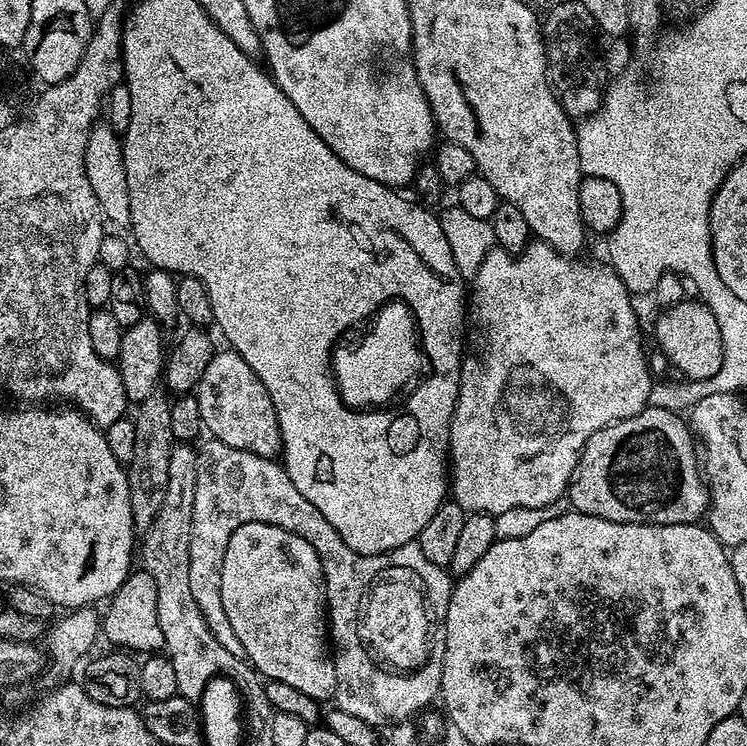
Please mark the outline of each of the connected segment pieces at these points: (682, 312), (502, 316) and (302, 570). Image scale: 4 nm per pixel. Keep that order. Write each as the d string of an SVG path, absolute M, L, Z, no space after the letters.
M696 298L670 305L657 318L655 347L668 359L673 369L681 372L681 377L689 380L710 378L722 364L721 331L714 322L714 314L710 314L708 307Z
M539 242L529 243L523 252L515 254L505 252L503 248L497 246L493 248L490 254L486 254L486 258L482 262L482 266L478 266L478 274L470 281L470 299L466 304L466 347L463 357L460 361L460 389L458 390L458 398L454 406L454 414L452 415L452 425L450 426L450 434L448 435L448 451L450 453L450 496L458 506L462 506L465 513L484 512L490 517L495 518L502 514L503 511L517 509L519 507L546 507L550 503L560 497L563 497L568 491L568 484L572 481L574 470L580 461L580 455L584 449L584 444L590 438L590 434L594 434L598 430L602 430L606 426L616 424L619 420L625 420L631 416L637 416L645 408L649 407L648 399L650 398L651 388L654 385L654 373L650 367L649 357L644 356L644 340L640 337L640 320L636 317L636 312L632 309L633 293L629 292L627 286L622 282L622 278L618 278L616 271L612 269L612 265L607 262L595 264L592 260L580 260L584 258L573 258L571 256L563 256L558 250L554 250L549 244L541 244Z
M266 522L238 526L226 542L220 593L244 656L261 677L286 682L321 702L335 697L336 661L330 651L322 562L306 538Z

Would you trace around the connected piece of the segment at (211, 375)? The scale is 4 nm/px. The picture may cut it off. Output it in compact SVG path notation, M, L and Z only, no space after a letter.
M231 350L213 351L210 366L206 366L206 374L202 374L196 383L195 396L200 420L208 427L207 435L211 439L220 440L226 446L234 446L234 450L246 450L250 454L269 458L281 455L280 423L274 402L270 402L270 394L266 394L262 378L250 370L250 362L246 362L242 354Z

